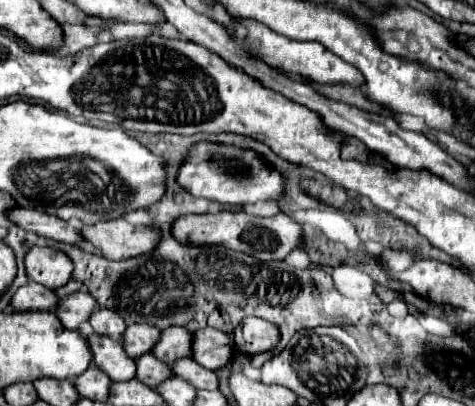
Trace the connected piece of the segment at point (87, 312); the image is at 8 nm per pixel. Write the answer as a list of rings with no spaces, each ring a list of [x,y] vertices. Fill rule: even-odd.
[[[77,291],[67,299],[59,301],[57,317],[67,329],[79,329],[79,325],[91,317],[95,307],[97,301],[91,297],[89,291]]]

